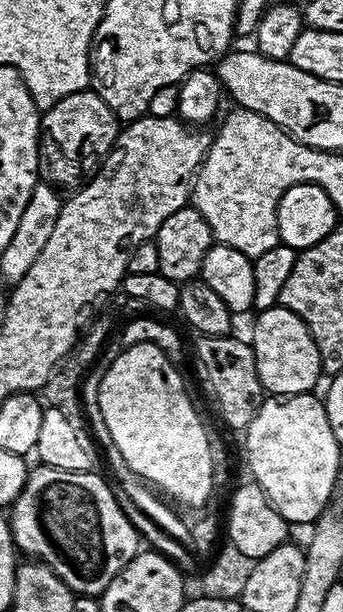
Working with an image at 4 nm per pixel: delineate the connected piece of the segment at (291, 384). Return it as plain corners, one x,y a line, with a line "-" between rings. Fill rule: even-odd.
278,303
271,309
259,310
255,316
250,344
258,367
258,379
264,390
278,397
313,392
317,388
316,380
322,377
322,370
318,347
314,347
314,339
306,323
302,323
294,311
283,309

